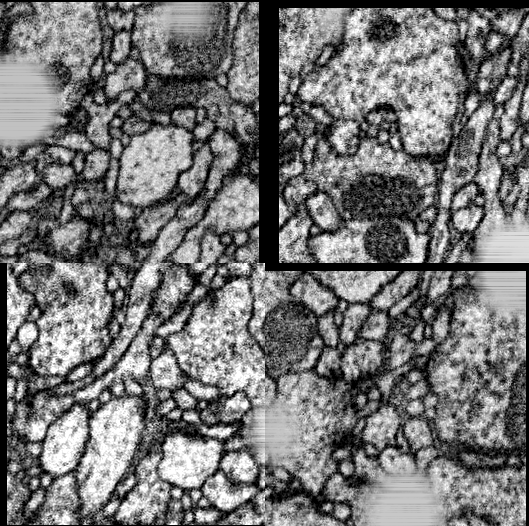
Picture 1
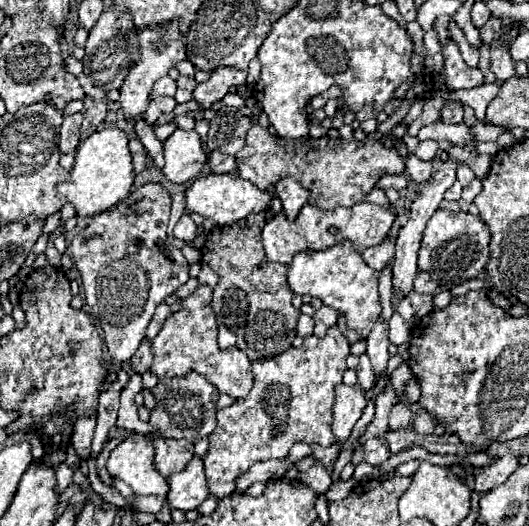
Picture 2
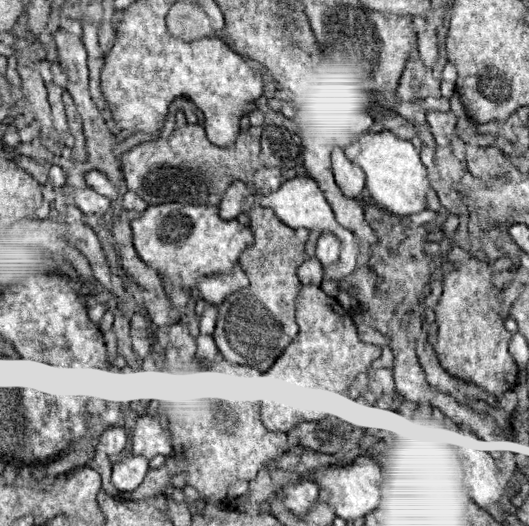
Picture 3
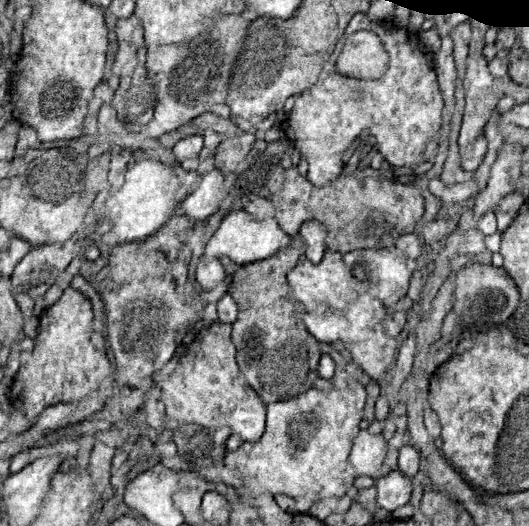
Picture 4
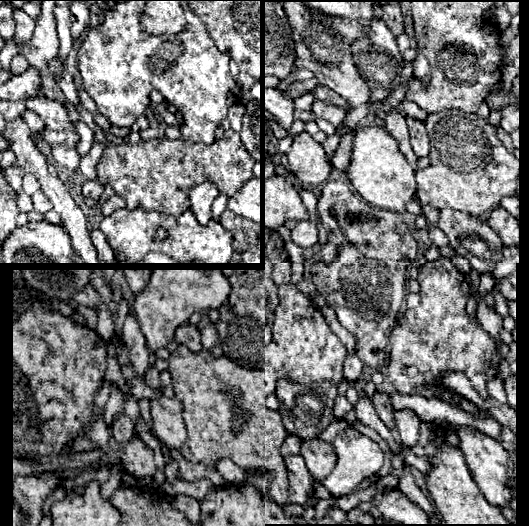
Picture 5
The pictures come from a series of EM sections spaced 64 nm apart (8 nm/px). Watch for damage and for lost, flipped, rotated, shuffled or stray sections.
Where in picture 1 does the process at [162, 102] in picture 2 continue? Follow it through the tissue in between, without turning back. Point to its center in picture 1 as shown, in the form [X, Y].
[185, 116]

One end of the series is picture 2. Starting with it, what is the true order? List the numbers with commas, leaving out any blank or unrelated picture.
2, 5, 4, 3, 1

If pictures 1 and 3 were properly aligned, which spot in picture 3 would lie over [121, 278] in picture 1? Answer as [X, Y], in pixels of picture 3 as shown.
[427, 288]

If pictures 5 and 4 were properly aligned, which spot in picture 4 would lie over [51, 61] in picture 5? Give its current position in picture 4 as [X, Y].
[471, 101]

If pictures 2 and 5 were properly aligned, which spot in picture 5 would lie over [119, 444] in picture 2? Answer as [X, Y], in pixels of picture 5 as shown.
[375, 439]

